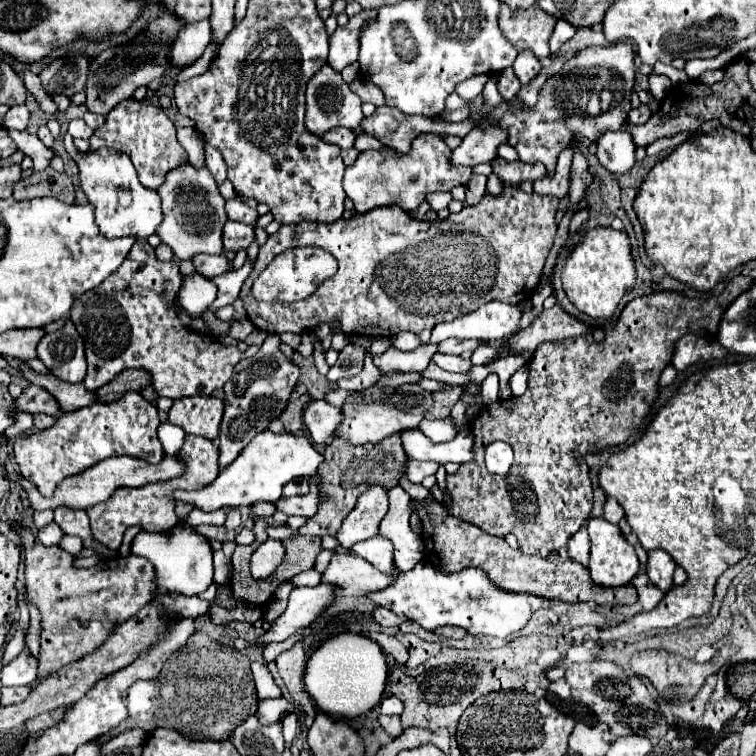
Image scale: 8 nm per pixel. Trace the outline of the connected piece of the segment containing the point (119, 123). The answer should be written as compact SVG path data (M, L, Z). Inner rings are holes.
M123 100L121 104L117 104L117 108L113 108L107 114L105 126L97 128L89 142L91 142L91 150L109 146L113 150L125 152L131 158L131 162L139 174L139 182L153 190L165 180L165 174L169 170L187 164L187 152L175 138L173 122L167 118L167 114L159 106L155 106L151 102Z

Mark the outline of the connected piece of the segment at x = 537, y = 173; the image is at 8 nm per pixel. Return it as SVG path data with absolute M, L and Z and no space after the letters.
M497 158L493 164L493 172L501 176L503 184L519 184L521 180L539 180L545 178L545 166L543 164L525 164L521 160L507 162L503 158Z

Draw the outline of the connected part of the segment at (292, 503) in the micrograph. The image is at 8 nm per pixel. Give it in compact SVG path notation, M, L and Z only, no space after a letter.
M311 484L311 492L305 496L293 496L293 498L281 498L275 502L277 510L285 512L287 516L303 516L303 518L311 518L317 514L317 506L319 506L319 498L317 498L317 488L315 484Z

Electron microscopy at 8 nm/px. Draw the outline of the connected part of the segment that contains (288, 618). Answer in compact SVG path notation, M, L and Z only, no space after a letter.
M319 584L315 588L295 588L289 596L287 610L271 624L271 630L257 642L283 642L299 628L309 626L319 614L323 614L337 598L337 586Z

